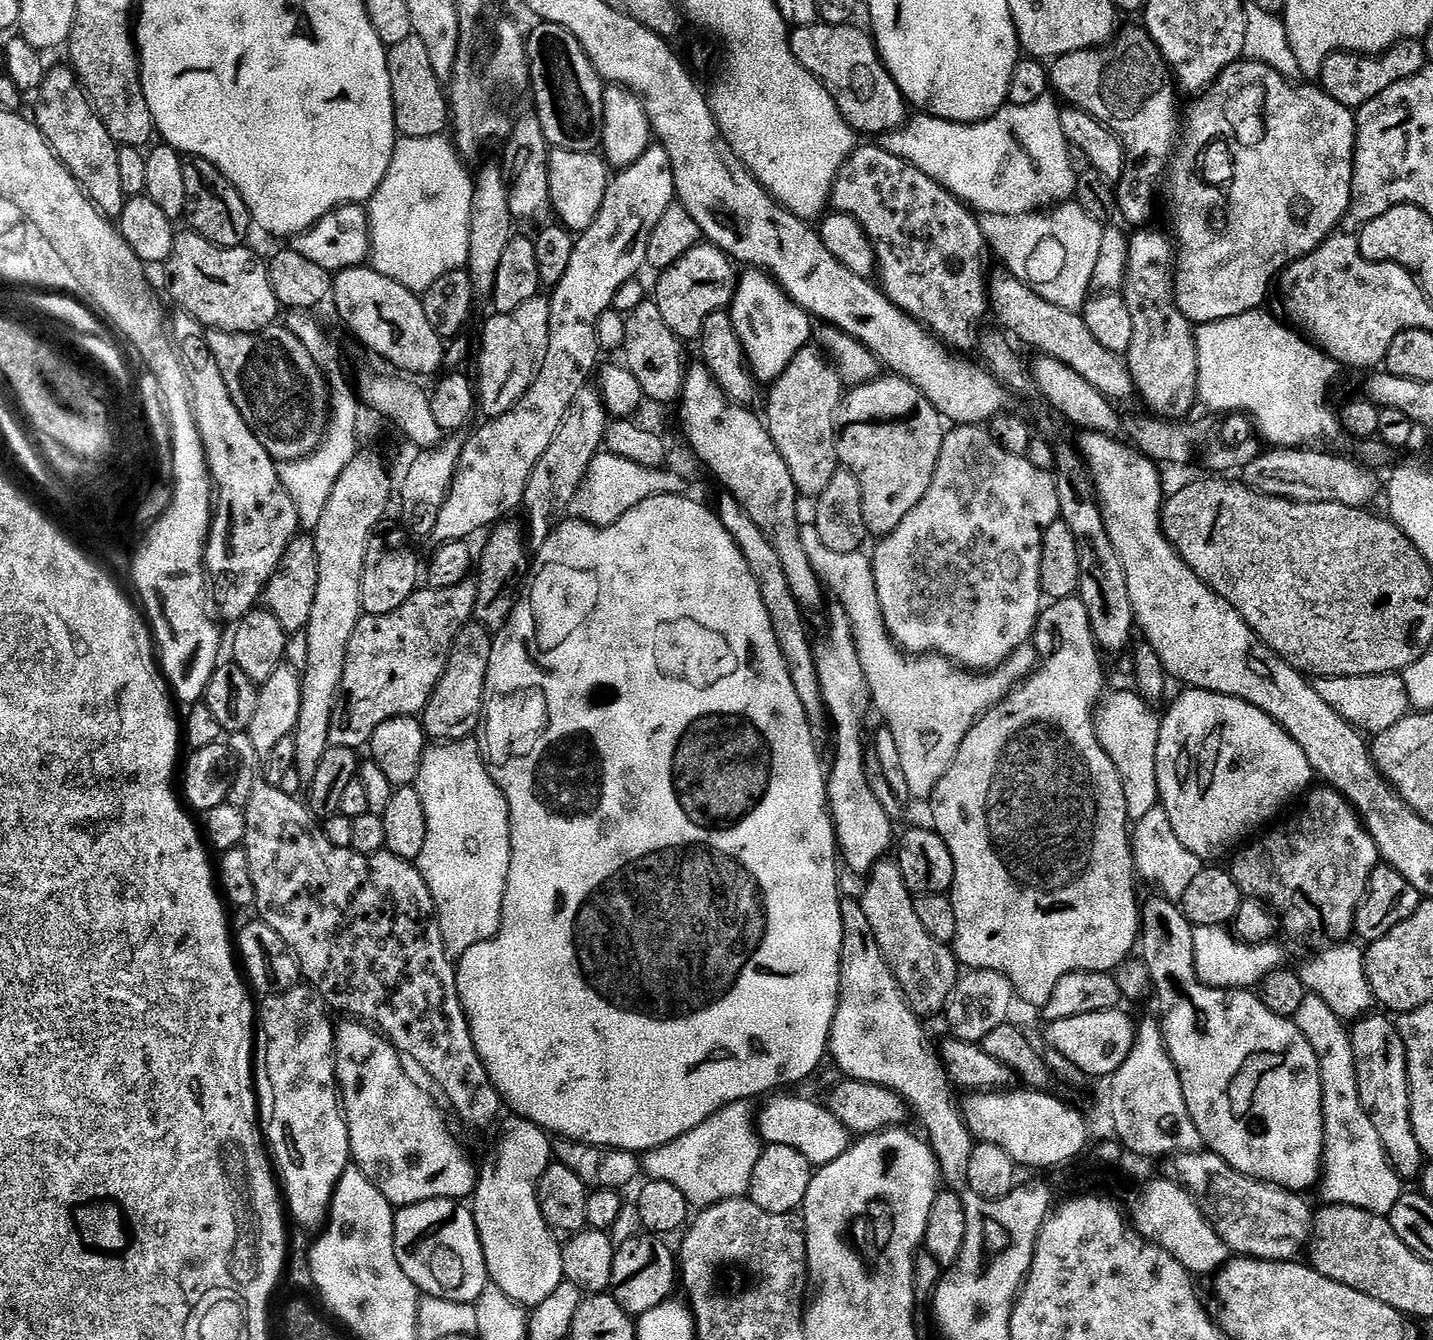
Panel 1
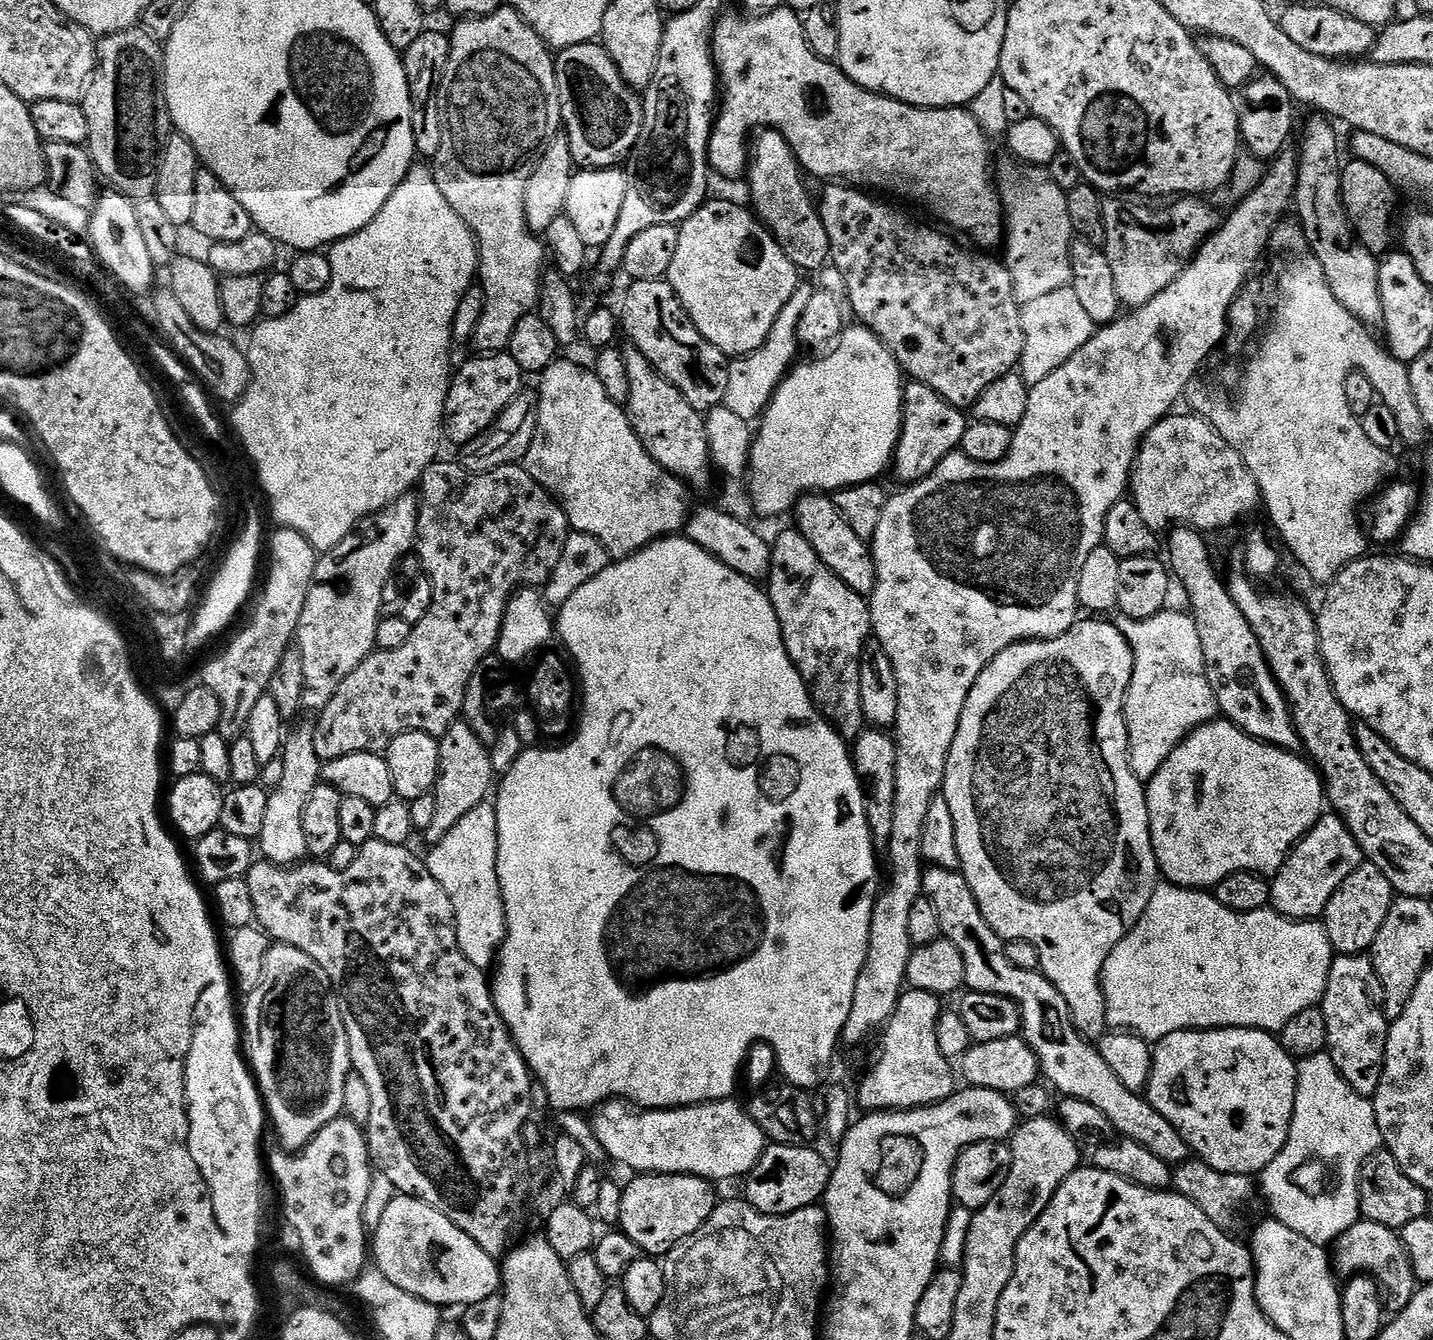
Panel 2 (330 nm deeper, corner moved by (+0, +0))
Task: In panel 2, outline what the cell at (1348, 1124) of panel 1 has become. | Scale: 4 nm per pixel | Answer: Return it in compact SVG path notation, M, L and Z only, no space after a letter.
M1327 1051L1299 1061L1296 1066L1294 1114L1284 1149L1258 1176L1258 1188L1263 1199L1264 1196L1268 1199L1268 1208L1272 1211L1269 1212L1271 1219L1290 1226L1294 1234L1302 1234L1302 1238L1310 1238L1310 1242L1321 1246L1331 1245L1362 1218L1360 1171L1367 1160L1374 1153L1381 1151L1381 1148L1380 1127L1376 1121L1372 1100L1358 1094L1349 1086L1346 1078L1342 1078L1338 1066L1334 1066L1332 1057Z

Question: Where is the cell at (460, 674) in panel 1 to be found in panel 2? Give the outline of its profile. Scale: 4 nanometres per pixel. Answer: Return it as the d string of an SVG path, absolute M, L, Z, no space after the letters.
M463 722L452 724L443 736L439 737L439 741L440 773L434 789L437 806L430 828L422 832L422 838L428 846L442 842L442 838L446 838L446 834L450 834L450 830L454 830L454 826L458 826L458 822L462 822L462 818L466 818L466 814L474 810L474 806L483 804L489 799L494 788L489 745L483 744L478 734L474 734L474 730L470 730L468 724Z

